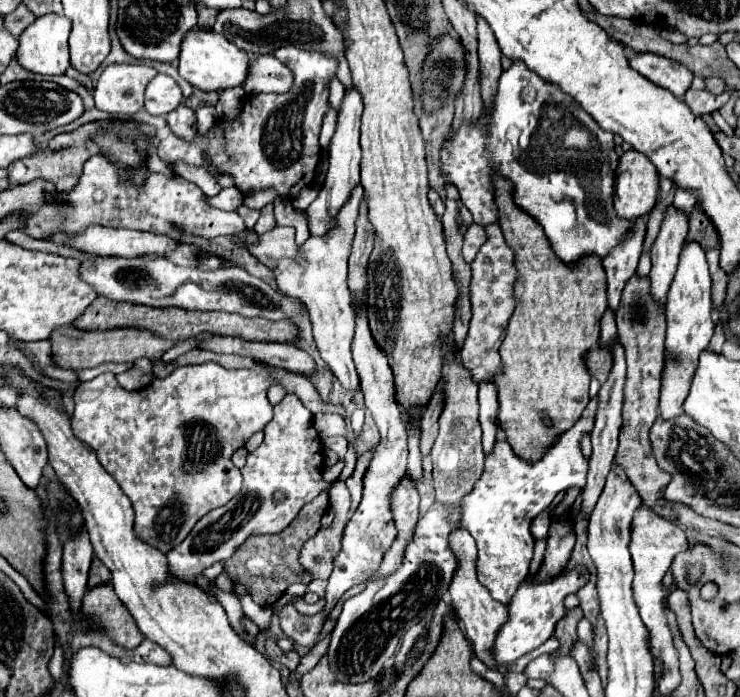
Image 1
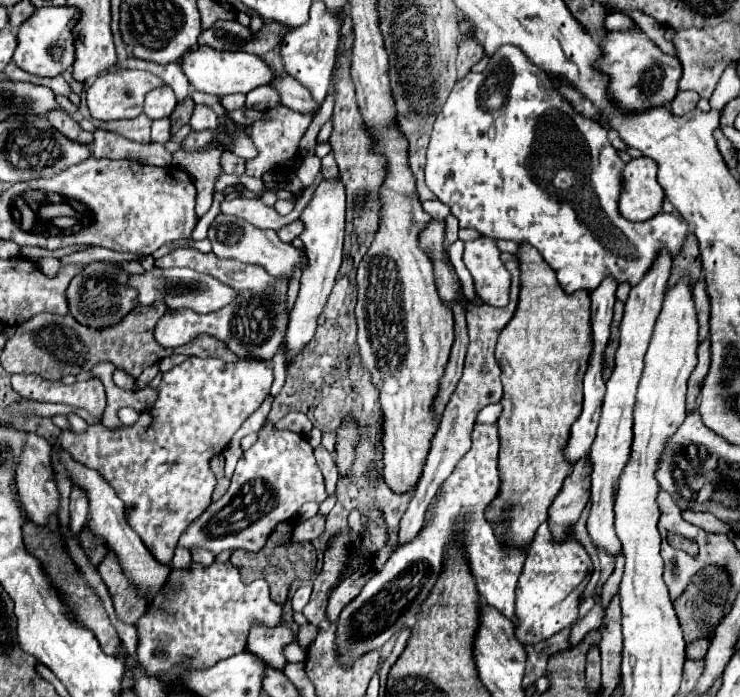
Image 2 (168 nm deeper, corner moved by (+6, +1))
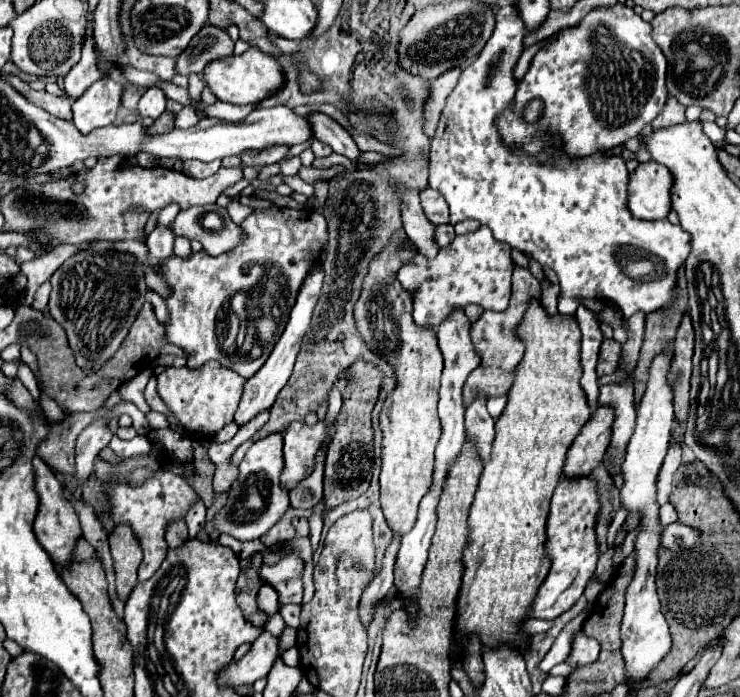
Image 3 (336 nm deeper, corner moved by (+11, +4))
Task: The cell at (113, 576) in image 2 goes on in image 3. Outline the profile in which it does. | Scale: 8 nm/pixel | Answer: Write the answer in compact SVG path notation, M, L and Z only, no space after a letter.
M118 524L110 532L110 552L116 570L116 590L122 600L128 598L132 586L138 582L138 566L142 562L142 548L130 524Z

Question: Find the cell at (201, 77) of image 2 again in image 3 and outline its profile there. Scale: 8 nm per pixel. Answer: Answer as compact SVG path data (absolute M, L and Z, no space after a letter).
M248 48L240 56L228 56L208 64L204 70L204 82L212 88L218 100L224 100L230 104L254 104L254 102L262 102L264 98L276 94L282 88L284 68L278 58L266 52L260 52L256 48Z

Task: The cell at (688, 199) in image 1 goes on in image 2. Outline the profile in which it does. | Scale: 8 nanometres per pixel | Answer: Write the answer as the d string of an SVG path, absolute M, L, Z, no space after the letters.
M503 45L501 49L497 49L495 55L491 55L487 71L471 73L469 77L455 83L447 103L443 105L443 109L437 115L437 121L435 121L435 127L433 127L433 133L431 133L431 143L429 143L429 149L427 149L425 179L427 179L427 187L437 195L437 199L441 203L445 203L451 209L451 213L459 219L459 227L473 227L481 235L491 237L491 239L511 239L515 243L521 243L521 241L531 243L537 251L543 253L543 259L553 267L561 287L565 291L573 293L573 291L579 291L579 289L593 291L603 281L603 277L607 277L607 275L613 275L619 283L629 281L631 285L635 285L635 281L639 281L641 275L653 263L659 247L667 247L671 251L671 255L675 255L675 253L679 253L679 247L683 245L683 241L689 233L685 219L677 211L657 213L653 219L643 221L643 223L631 223L631 221L623 219L619 209L617 209L617 195L621 191L621 169L623 167L625 167L625 163L617 157L615 147L607 139L607 129L603 125L599 125L597 121L577 113L573 109L573 105L557 91L551 77L547 73L541 73L541 69L537 69L525 57L525 53L521 53L521 49L517 49L515 45Z

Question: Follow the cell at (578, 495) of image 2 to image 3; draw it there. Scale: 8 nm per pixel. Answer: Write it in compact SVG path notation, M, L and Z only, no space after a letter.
M598 406L592 412L590 420L584 424L582 432L570 446L564 466L564 478L584 476L604 460L612 436L612 422L614 422L612 408Z

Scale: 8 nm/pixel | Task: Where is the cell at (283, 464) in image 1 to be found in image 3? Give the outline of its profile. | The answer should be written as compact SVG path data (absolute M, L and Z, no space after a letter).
M280 434L266 436L248 448L244 460L240 462L240 478L232 484L224 510L220 510L216 516L216 528L220 532L226 532L238 540L254 540L268 532L282 518L282 514L290 508L288 492L280 490L282 462Z

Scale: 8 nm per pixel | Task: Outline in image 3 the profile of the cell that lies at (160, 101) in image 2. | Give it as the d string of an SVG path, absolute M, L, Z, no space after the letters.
M156 86L148 88L144 92L144 96L140 98L140 102L138 102L138 114L142 118L150 116L150 118L156 120L164 110L166 110L166 96L164 96L164 92L160 88L156 88Z

